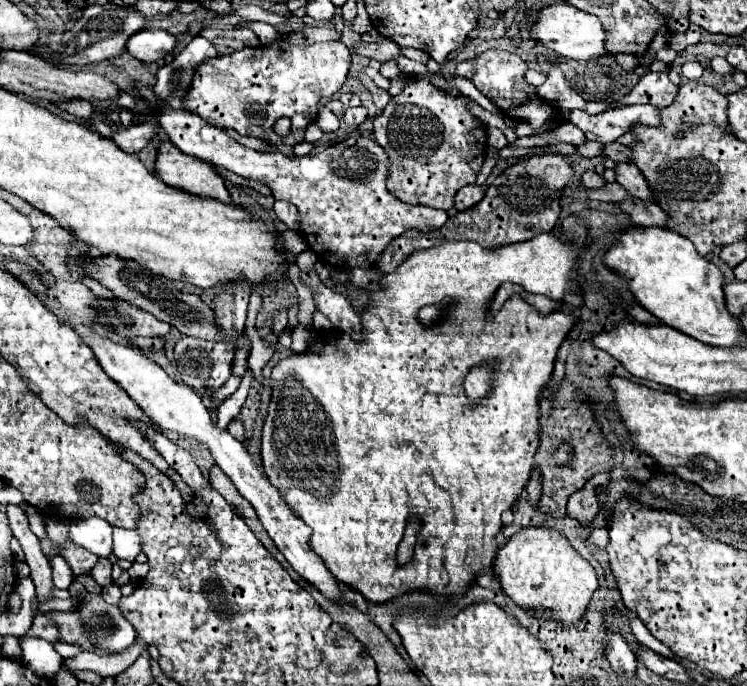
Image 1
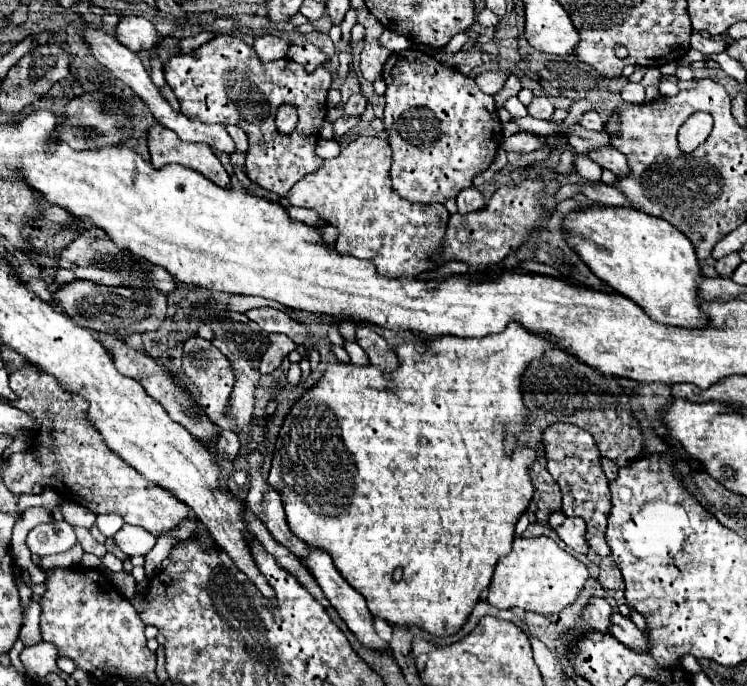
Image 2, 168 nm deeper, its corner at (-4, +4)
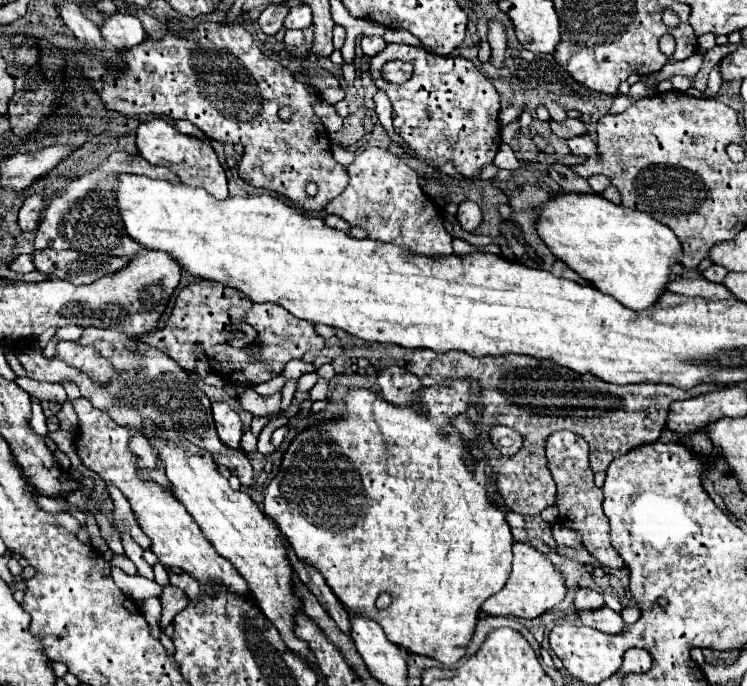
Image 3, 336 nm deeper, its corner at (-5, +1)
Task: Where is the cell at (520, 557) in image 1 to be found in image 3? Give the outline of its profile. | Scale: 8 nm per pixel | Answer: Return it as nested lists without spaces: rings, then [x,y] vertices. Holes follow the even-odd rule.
[[[514,543],[514,561],[510,577],[496,595],[484,601],[482,609],[488,615],[514,615],[514,617],[532,619],[556,607],[566,597],[566,591],[568,587],[564,575],[556,569],[556,565],[548,559],[548,555],[538,551],[530,543]]]

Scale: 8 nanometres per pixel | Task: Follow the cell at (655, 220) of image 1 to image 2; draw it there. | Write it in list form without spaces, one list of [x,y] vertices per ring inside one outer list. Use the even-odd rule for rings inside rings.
[[[583,182],[581,186],[581,192],[593,200],[593,202],[599,202],[599,204],[605,204],[605,206],[629,206],[625,196],[615,188],[615,186],[607,186],[603,182],[597,182],[597,184],[591,184],[591,182]]]

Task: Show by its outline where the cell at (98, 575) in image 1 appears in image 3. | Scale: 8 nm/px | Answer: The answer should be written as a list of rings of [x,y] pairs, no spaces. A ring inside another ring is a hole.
[[[114,555],[112,557],[112,563],[114,565],[118,565],[122,571],[124,571],[128,575],[137,575],[137,569],[134,563],[128,559],[128,557],[122,557],[122,555]]]

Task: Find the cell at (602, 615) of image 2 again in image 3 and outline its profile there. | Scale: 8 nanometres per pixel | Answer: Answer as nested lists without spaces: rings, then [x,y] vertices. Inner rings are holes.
[[[578,589],[576,591],[576,597],[574,597],[574,607],[580,611],[580,609],[598,609],[598,607],[604,607],[604,599],[602,599],[602,593],[598,591],[592,591],[592,589]]]

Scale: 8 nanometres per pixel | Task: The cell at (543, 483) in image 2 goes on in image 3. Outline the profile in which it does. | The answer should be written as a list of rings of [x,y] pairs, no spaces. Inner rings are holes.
[[[418,349],[406,353],[404,367],[418,375],[428,385],[446,385],[454,377],[472,377],[482,383],[482,413],[468,409],[466,415],[456,417],[452,423],[470,439],[470,423],[478,423],[480,449],[488,453],[488,467],[498,471],[498,489],[510,511],[520,515],[540,515],[556,501],[556,487],[548,471],[544,455],[544,441],[550,433],[568,429],[584,437],[590,445],[590,463],[594,471],[606,471],[608,465],[624,453],[654,443],[666,423],[668,407],[674,401],[690,399],[718,385],[702,385],[690,391],[670,385],[612,385],[594,375],[578,375],[576,371],[558,367],[550,359],[530,359],[530,355],[498,355],[498,357],[472,357],[464,351],[436,353]],[[506,425],[518,431],[524,439],[520,451],[512,457],[502,455],[490,441],[490,429]]]

